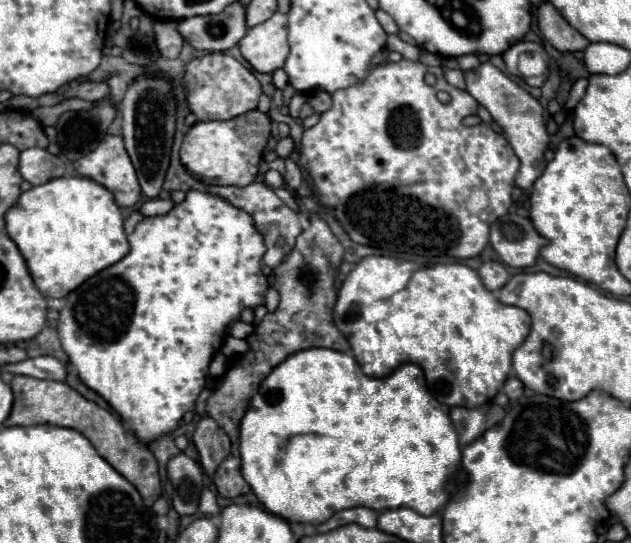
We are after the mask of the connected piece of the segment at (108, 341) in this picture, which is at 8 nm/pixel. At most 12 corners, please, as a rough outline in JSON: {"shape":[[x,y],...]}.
{"shape":[[192,190],[66,298],[80,380],[138,442],[264,304],[264,238]]}

